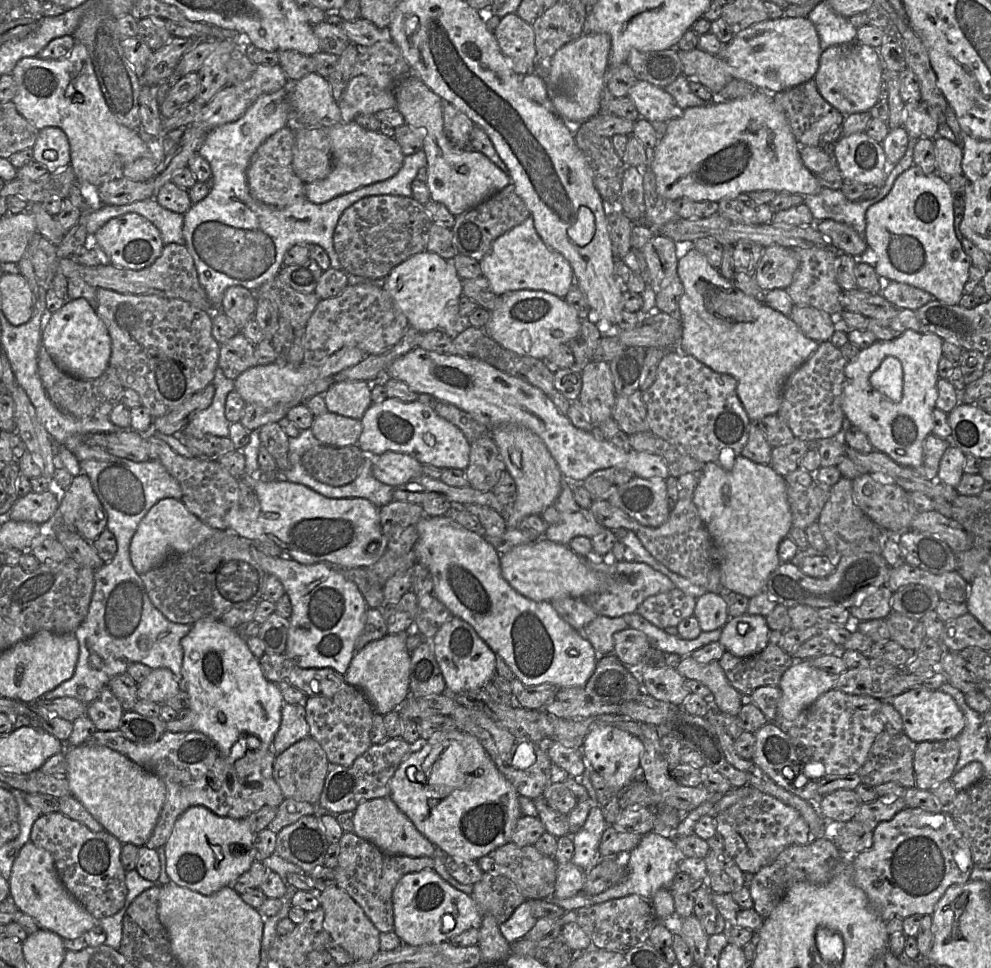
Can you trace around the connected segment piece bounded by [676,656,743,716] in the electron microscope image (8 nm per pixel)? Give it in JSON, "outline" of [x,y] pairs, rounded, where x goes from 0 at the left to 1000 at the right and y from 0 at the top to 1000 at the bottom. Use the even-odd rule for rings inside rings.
{"outline":[[[697,678],[688,680],[683,694],[692,702],[702,702],[717,714],[717,726],[727,736],[745,740],[750,729],[748,717],[738,708],[726,683],[704,685]]]}

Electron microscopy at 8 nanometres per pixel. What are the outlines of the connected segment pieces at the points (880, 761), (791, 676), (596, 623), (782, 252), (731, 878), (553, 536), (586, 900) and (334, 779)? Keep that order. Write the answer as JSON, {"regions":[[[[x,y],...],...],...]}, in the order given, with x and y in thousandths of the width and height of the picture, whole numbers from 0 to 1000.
{"regions":[[[[894,755],[890,756],[881,768],[873,788],[865,798],[869,808],[879,813],[895,808],[905,808],[913,815],[923,813],[921,783],[924,771],[925,768],[912,757],[898,759]]],[[[802,682],[791,695],[786,707],[788,722],[785,726],[784,746],[782,747],[790,755],[795,754],[809,735],[818,729],[827,719],[843,712],[846,699],[819,688],[816,682]]],[[[603,635],[587,651],[587,655],[597,665],[602,677],[606,679],[619,676],[620,655],[634,648],[634,643],[629,637],[616,638]]],[[[775,254],[771,256],[761,288],[770,300],[792,299],[799,291],[805,274],[800,256]]],[[[716,878],[710,886],[713,896],[712,915],[725,924],[739,924],[755,915],[755,907],[730,878]]],[[[572,495],[567,496],[567,506],[562,520],[559,523],[565,531],[561,541],[554,542],[549,552],[552,558],[573,563],[574,560],[583,554],[598,556],[610,546],[605,542],[594,528],[585,524],[579,517],[577,500]]],[[[659,858],[648,864],[645,872],[633,883],[631,883],[631,885],[633,906],[630,910],[617,914],[614,918],[605,924],[595,925],[586,920],[575,928],[556,928],[554,931],[570,941],[578,941],[635,925],[644,925],[657,931],[659,926],[666,918],[674,917],[675,913],[685,900],[685,892],[690,886],[684,878],[679,865],[668,864]]],[[[406,762],[390,763],[384,769],[374,770],[351,792],[332,788],[332,796],[320,832],[330,840],[341,842],[347,839],[357,839],[363,831],[369,827],[393,823],[395,804],[417,775],[416,770]]]]}

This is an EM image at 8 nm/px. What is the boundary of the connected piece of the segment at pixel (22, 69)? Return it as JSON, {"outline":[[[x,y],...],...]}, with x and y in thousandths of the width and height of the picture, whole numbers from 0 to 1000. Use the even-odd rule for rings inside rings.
{"outline":[[[77,43],[69,57],[62,61],[26,59],[12,73],[17,95],[12,105],[17,115],[39,135],[54,130],[63,133],[71,149],[72,173],[80,190],[102,191],[124,171],[139,163],[166,163],[162,144],[147,146],[140,134],[120,127],[103,97],[87,49]]]}

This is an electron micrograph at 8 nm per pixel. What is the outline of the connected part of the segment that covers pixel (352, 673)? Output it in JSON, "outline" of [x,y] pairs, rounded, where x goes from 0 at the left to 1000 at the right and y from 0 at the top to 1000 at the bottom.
{"outline":[[[413,653],[392,655],[373,663],[358,675],[347,697],[349,706],[364,713],[374,726],[377,736],[386,741],[400,735],[413,719],[415,674],[410,668],[412,656]]]}

